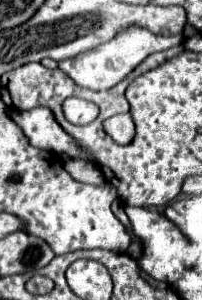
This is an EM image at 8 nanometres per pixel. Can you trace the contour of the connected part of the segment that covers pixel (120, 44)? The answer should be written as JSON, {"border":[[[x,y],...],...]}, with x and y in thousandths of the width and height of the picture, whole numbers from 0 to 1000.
{"border":[[[634,90],[614,103],[594,103],[554,137],[485,150],[446,170],[416,170],[356,197],[317,197],[287,210],[287,223],[347,257],[366,263],[376,283],[426,290],[426,297],[465,297],[465,303],[505,303],[505,297],[545,297],[564,290],[584,270],[604,270],[683,210],[703,210],[743,177],[772,170],[822,170],[832,157],[891,150],[911,137],[901,113],[871,123],[802,123],[802,117],[762,117],[733,110],[733,97],[693,97],[693,90]]]}

